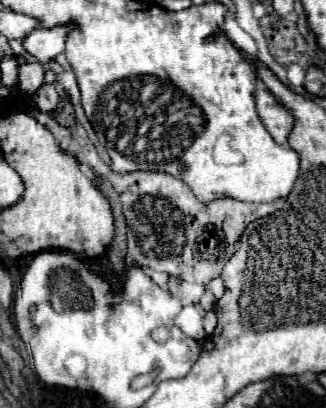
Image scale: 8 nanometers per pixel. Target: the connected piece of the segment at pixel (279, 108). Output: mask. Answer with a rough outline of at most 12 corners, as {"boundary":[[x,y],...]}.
{"boundary":[[261,83],[255,103],[265,129],[285,145],[293,113]]}

